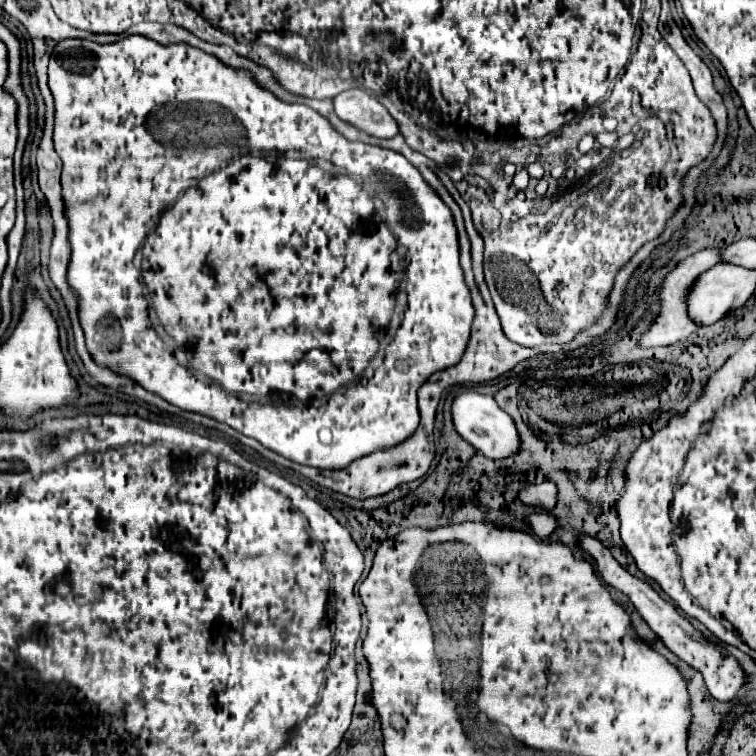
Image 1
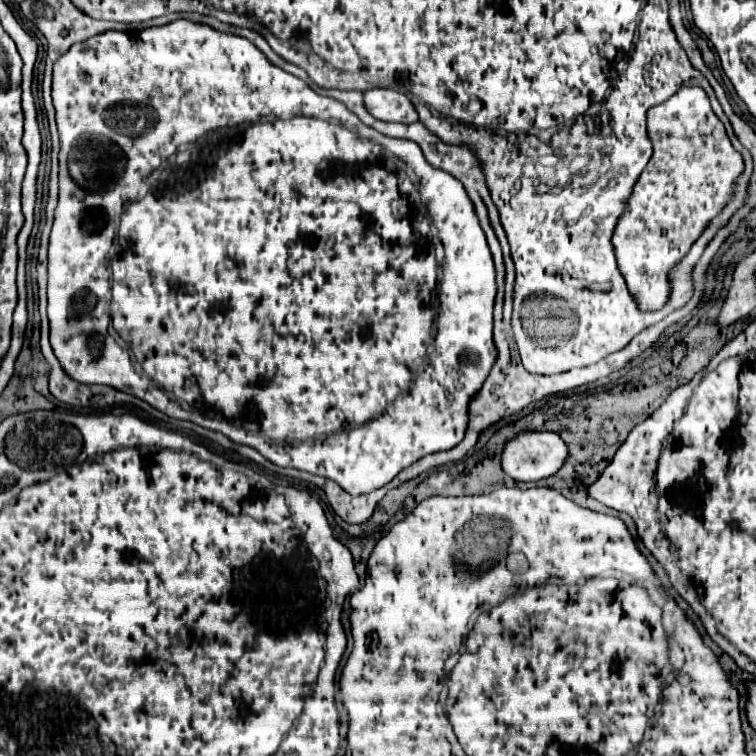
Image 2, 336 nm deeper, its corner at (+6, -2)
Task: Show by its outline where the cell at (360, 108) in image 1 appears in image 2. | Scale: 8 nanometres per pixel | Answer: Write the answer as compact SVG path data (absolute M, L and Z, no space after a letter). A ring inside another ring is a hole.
M369 88L363 92L363 104L371 116L385 122L413 124L417 122L417 112L407 96L387 90L387 88Z

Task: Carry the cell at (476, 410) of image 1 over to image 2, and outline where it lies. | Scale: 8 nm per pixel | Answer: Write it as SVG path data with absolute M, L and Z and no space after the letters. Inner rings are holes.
M521 430L515 438L509 438L501 452L501 468L517 482L537 482L553 476L567 458L567 446L559 434L549 430Z

